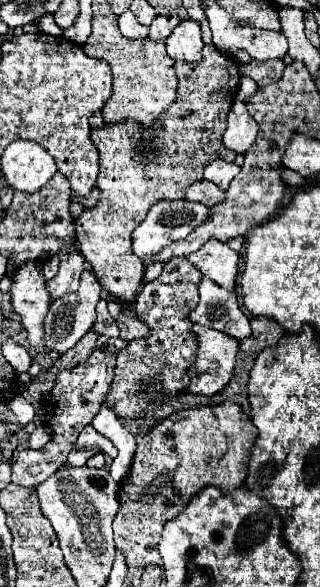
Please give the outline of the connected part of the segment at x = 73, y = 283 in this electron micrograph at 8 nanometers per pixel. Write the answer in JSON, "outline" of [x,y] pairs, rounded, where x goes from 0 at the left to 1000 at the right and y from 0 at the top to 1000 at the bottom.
{"outline":[[[194,414],[181,438],[188,438],[188,462],[163,479],[150,479],[163,509],[238,496],[250,482],[250,468],[263,462],[263,438],[250,434],[231,414]]]}

